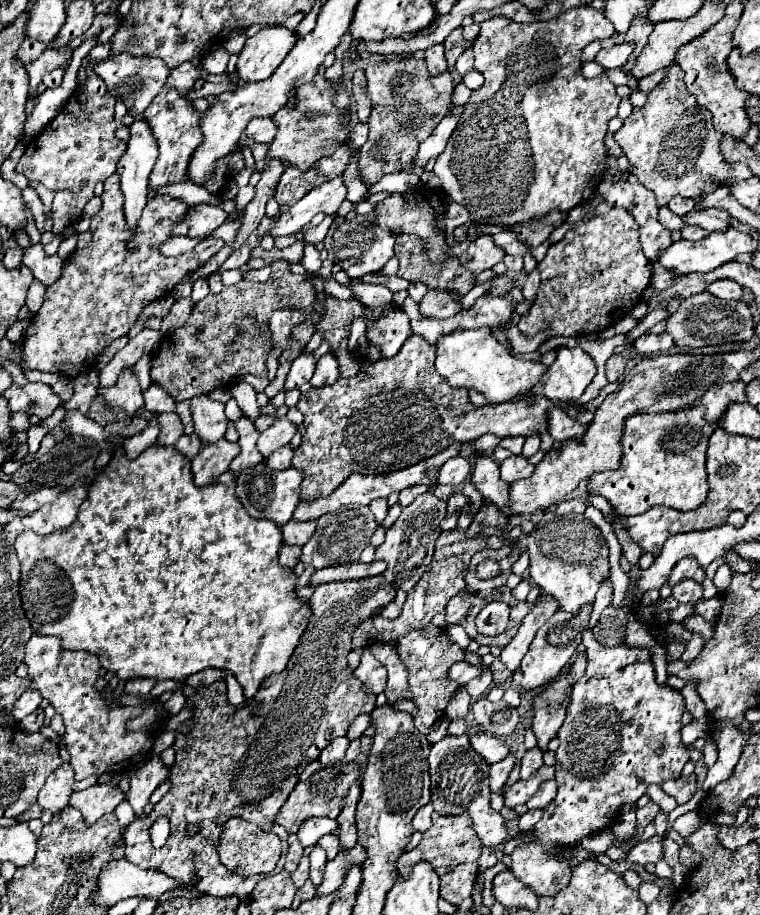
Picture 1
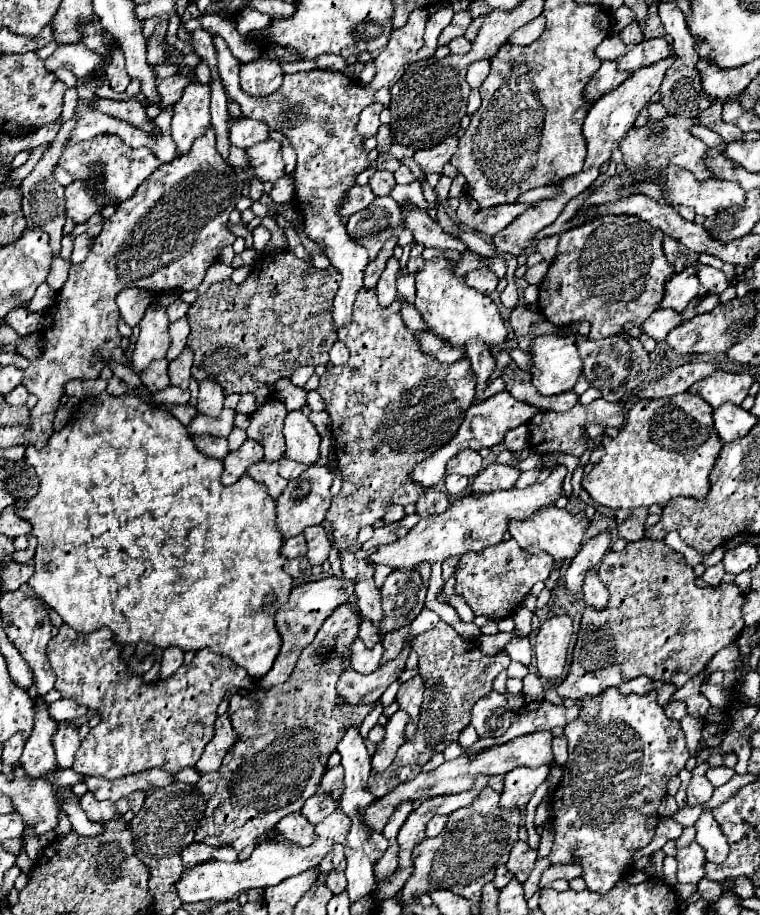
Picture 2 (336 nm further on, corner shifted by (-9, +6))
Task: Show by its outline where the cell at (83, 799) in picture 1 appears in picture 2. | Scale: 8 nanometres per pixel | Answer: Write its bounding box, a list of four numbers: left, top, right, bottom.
[80,791,128,823]

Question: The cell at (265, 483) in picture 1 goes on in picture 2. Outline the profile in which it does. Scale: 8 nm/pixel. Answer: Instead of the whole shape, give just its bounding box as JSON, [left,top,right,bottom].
[276,465,332,539]

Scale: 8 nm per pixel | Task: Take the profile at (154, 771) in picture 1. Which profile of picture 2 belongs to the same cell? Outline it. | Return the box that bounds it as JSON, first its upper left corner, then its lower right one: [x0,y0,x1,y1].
[196,713,236,773]

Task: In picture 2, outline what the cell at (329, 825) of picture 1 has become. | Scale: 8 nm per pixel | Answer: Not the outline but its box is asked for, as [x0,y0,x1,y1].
[276,813,316,847]

